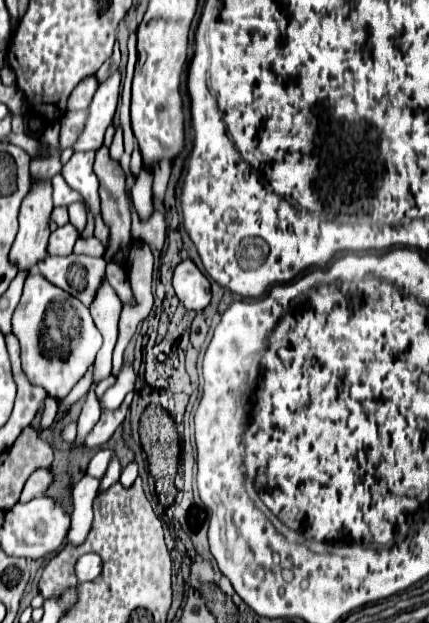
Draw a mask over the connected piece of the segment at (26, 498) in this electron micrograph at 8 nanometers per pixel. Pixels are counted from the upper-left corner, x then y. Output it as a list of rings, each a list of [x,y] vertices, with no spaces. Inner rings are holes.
[[[38,468],[38,470],[34,470],[34,472],[28,476],[26,484],[24,484],[24,490],[22,490],[20,500],[22,500],[22,502],[30,502],[34,496],[46,494],[46,490],[52,486],[52,482],[54,482],[54,472],[52,472],[52,468]]]

